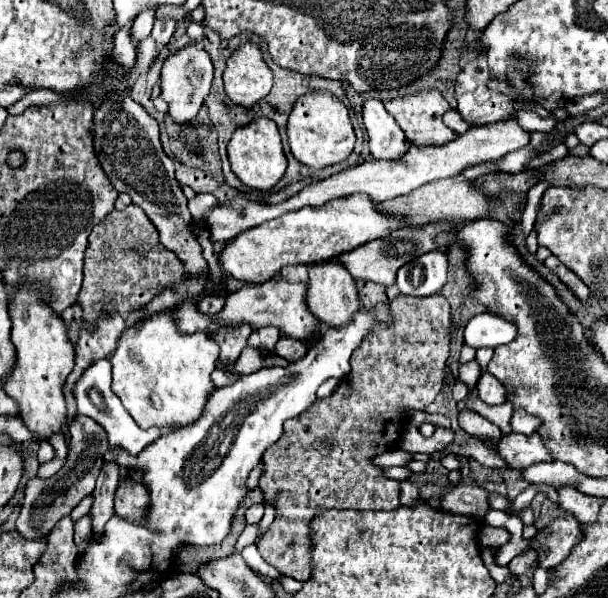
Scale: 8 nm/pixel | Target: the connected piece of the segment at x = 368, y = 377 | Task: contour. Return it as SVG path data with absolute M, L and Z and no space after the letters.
M438 293L438 295L432 295L432 297L406 297L406 295L398 295L392 303L392 315L394 315L394 321L392 325L380 325L380 327L374 327L374 331L362 341L362 345L352 353L350 357L350 373L346 379L340 379L338 387L334 389L332 395L328 395L326 399L316 399L316 403L312 403L312 407L308 407L308 411L304 411L302 415L294 417L294 419L288 419L284 423L284 433L282 437L272 445L268 447L268 451L264 453L264 459L262 459L262 475L260 475L260 483L258 483L258 489L264 493L264 501L268 505L274 507L276 511L276 517L270 525L270 529L266 531L266 535L262 537L262 543L258 545L258 551L260 555L270 563L274 565L278 571L282 571L284 575L288 577L294 577L298 581L308 581L310 575L312 575L312 539L308 539L308 519L312 519L312 515L320 515L320 511L326 511L326 509L358 509L358 511L392 511L396 507L400 507L400 483L394 481L394 479L388 479L384 475L384 469L382 467L376 467L372 465L372 459L376 455L382 455L390 449L396 449L402 441L402 433L408 425L408 417L406 417L406 411L408 409L424 409L426 405L430 405L436 395L440 393L442 389L442 383L444 383L444 377L446 377L446 361L448 361L448 355L450 355L450 327L452 327L452 317L450 317L450 305L448 301Z

